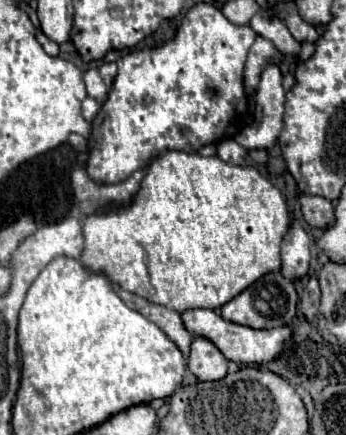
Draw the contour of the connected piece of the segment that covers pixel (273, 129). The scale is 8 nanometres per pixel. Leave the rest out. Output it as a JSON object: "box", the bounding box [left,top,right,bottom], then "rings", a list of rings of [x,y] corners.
{"box":[236,64,284,150],"rings":[[[270,64],[260,80],[256,92],[256,112],[254,124],[236,134],[236,142],[246,150],[268,150],[276,144],[284,116],[284,88],[282,76],[276,64]]]}

